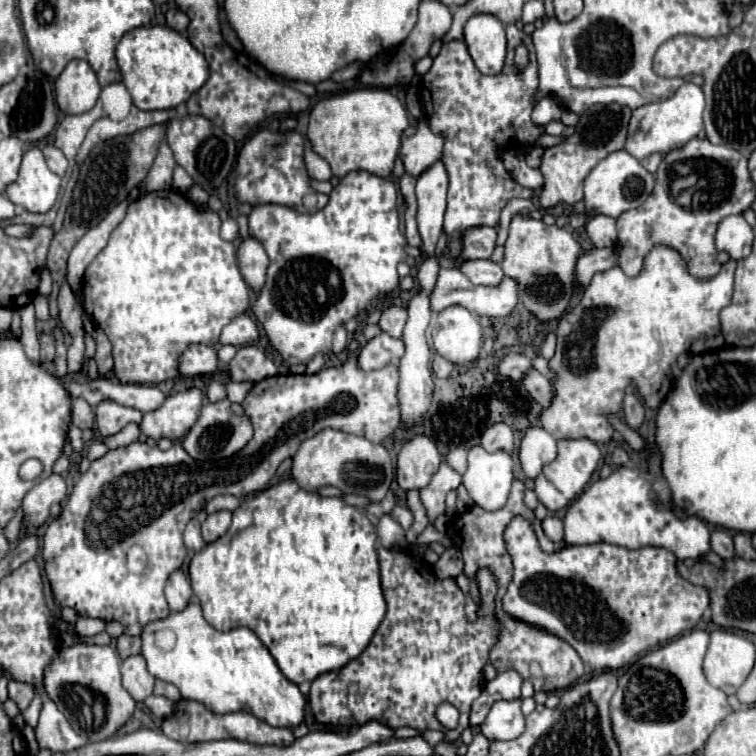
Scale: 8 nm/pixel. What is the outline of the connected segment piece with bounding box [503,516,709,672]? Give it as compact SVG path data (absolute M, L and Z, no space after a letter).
M521 516L513 518L505 530L505 542L511 542L509 552L515 574L503 596L503 610L517 622L541 628L569 642L581 660L595 672L621 668L635 654L681 636L699 622L709 606L707 590L683 580L677 572L675 556L659 546L629 550L609 542L595 542L585 546L563 546L561 550L547 554L539 548L531 524Z

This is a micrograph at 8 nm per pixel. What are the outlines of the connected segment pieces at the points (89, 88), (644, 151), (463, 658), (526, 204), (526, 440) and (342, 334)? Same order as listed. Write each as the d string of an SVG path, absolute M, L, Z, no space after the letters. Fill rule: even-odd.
M73 60L55 82L57 104L65 114L81 114L95 106L101 94L97 74L85 60Z
M685 82L671 98L655 104L645 104L633 110L625 150L633 154L637 160L643 160L653 152L667 154L675 148L681 148L703 130L703 110L705 110L705 94L701 86L693 82Z
M377 546L377 554L387 614L361 656L345 664L341 670L321 674L313 680L309 692L309 706L317 722L321 724L359 726L369 720L379 720L391 728L411 726L419 732L439 730L443 732L445 742L455 742L461 738L461 732L469 726L471 704L481 694L481 670L487 664L489 650L497 640L495 618L485 616L485 610L479 608L479 618L475 622L469 622L465 614L465 594L459 590L455 580L433 580L429 572L421 564L417 564L417 560L413 560L407 552L391 552L383 546ZM441 702L451 702L461 710L459 726L451 730L451 734L435 718L435 708Z
M513 198L507 202L500 215L500 228L497 232L496 246L505 244L511 219L524 209L534 211L537 210L537 207L533 201L529 199Z
M529 426L525 430L525 436L521 440L521 450L519 450L519 460L521 468L529 478L535 478L541 472L541 466L551 462L557 454L557 444L555 438L537 426Z
M341 324L337 330L335 330L335 334L333 334L333 352L335 354L339 354L339 352L343 352L345 350L345 346L347 346L347 330L345 330L345 326Z

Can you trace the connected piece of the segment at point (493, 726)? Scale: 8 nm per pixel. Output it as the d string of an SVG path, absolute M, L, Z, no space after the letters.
M497 700L487 718L485 724L479 726L481 734L489 740L513 740L523 734L525 730L525 716L521 714L521 700L505 702Z

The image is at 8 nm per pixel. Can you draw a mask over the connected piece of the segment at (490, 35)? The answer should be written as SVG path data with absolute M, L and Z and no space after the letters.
M475 14L467 20L463 42L483 74L499 74L505 60L507 40L503 24L493 14Z

